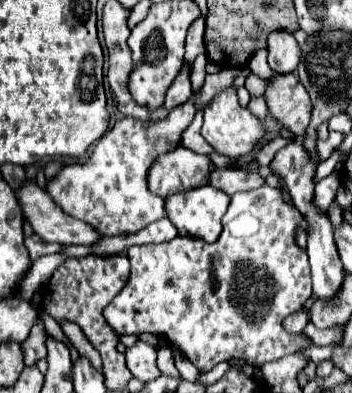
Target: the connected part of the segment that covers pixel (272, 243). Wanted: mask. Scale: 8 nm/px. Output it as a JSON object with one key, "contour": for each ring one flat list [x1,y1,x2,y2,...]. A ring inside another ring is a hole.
{"contour":[[269,186,233,194,217,242,207,244,197,238,177,236,163,244,131,246,127,250,127,258,131,260,129,282,103,310,103,316,111,328,121,334,151,332,155,336,165,336,167,342,185,354,203,374,229,358,245,358,247,364,259,368,287,354,301,352,313,344,311,338,283,330,283,320,301,310,311,296,307,252,295,242,295,232,299,228,308,229,301,226,305,226,305,222,299,218,299,210,287,206,281,194]]}

